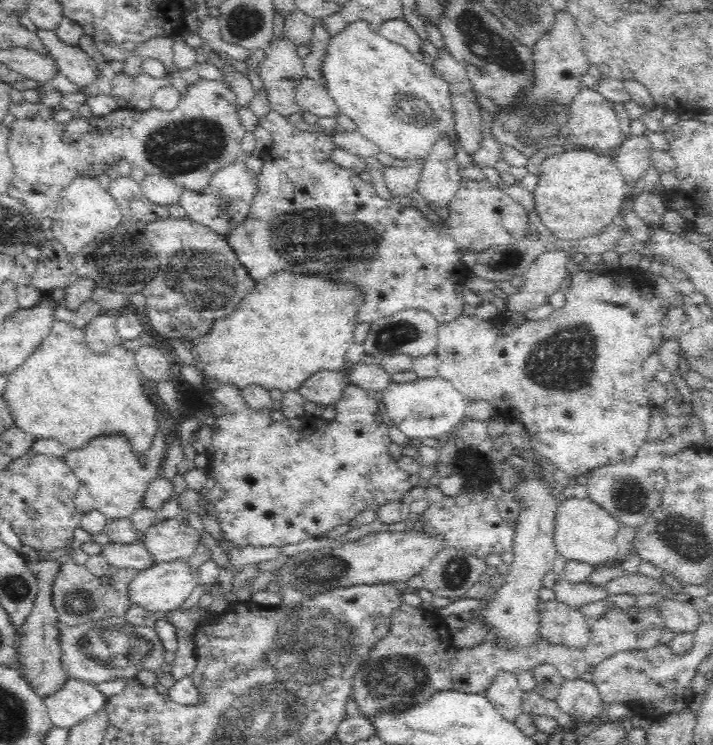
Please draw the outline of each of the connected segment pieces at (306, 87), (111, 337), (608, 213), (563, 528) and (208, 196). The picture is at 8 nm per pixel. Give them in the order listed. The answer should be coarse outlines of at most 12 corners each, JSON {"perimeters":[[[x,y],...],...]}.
{"perimeters":[[[304,77],[295,101],[304,112],[336,118],[337,106],[324,84]],[[96,316],[83,332],[88,349],[104,354],[119,342],[116,320]],[[610,156],[546,157],[533,190],[558,239],[616,220],[625,178]],[[590,499],[559,503],[557,552],[595,567],[620,560],[622,524]],[[234,159],[202,190],[183,188],[188,218],[227,237],[251,217],[259,174]]]}

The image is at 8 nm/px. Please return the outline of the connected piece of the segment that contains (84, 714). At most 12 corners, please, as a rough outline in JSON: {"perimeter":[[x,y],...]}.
{"perimeter":[[68,676],[42,696],[55,726],[71,729],[100,712],[95,683]]}

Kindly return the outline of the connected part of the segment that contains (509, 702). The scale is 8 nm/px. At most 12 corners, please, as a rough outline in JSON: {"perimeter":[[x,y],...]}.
{"perimeter":[[500,670],[485,696],[506,720],[521,713],[516,675]]}

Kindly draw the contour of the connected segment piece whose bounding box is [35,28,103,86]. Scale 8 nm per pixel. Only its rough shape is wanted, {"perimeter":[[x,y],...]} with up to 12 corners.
{"perimeter":[[51,28],[35,33],[61,74],[78,86],[103,75],[100,62]]}

